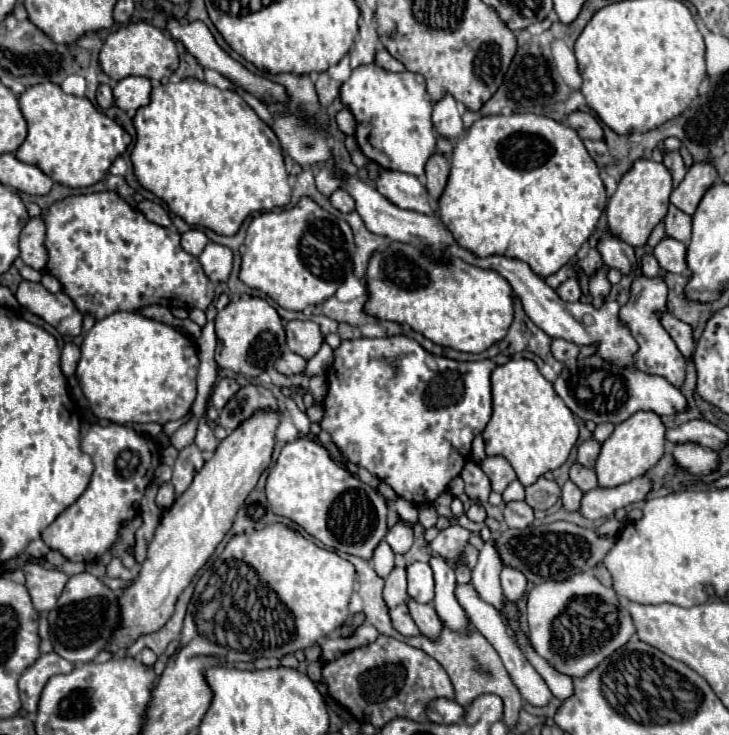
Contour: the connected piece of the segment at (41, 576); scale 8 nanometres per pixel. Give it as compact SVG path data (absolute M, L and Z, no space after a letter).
M28 563L24 567L24 573L26 573L26 587L30 591L36 611L52 611L68 577L58 569L54 571L44 569L38 563Z

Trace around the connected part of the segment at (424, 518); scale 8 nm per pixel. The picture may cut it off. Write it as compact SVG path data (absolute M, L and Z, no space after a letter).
M420 505L420 517L418 521L428 529L428 527L434 527L436 525L436 519L438 519L438 513L432 505Z

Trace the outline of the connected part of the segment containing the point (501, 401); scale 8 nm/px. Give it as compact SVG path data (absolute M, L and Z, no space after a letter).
M510 359L506 365L492 371L492 417L482 431L486 455L506 457L518 481L528 487L546 471L558 469L570 455L578 439L578 423L572 411L556 395L550 381L542 377L536 363L530 359Z

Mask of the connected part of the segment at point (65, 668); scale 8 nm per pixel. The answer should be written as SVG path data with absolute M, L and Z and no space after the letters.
M56 653L40 655L40 659L32 667L28 667L26 673L18 681L24 711L30 715L36 715L38 699L40 699L40 693L42 693L44 685L48 683L48 679L54 675L60 675L60 673L70 673L72 669L74 669L74 665L70 661L58 657Z

